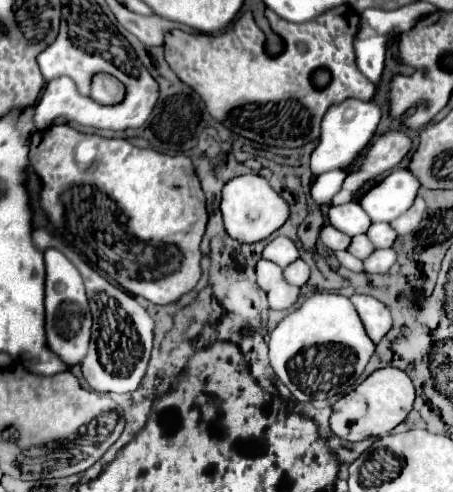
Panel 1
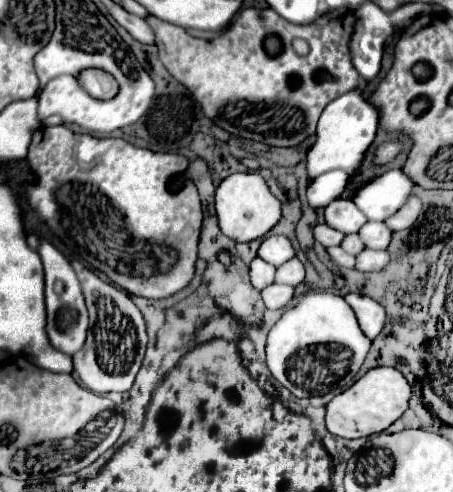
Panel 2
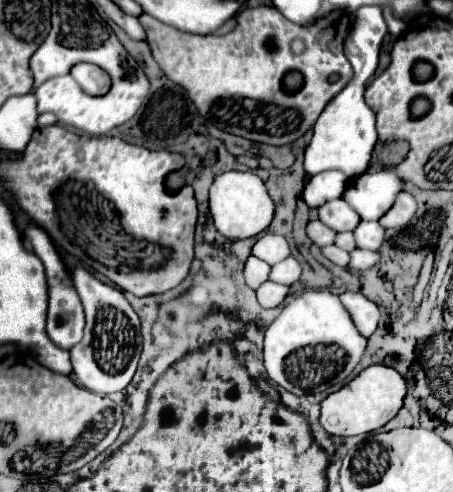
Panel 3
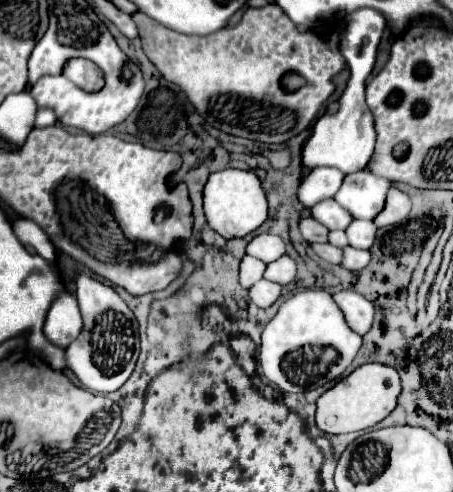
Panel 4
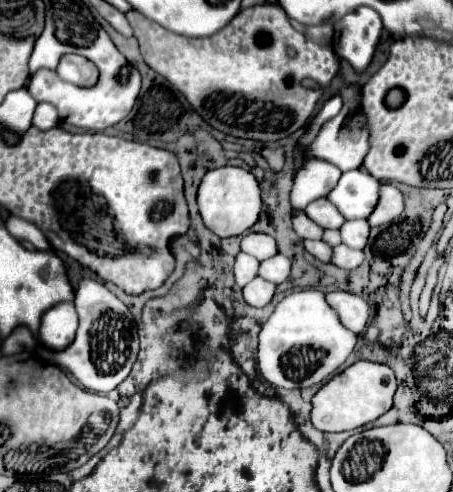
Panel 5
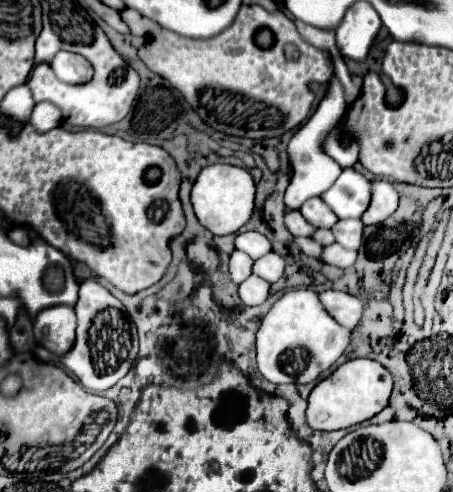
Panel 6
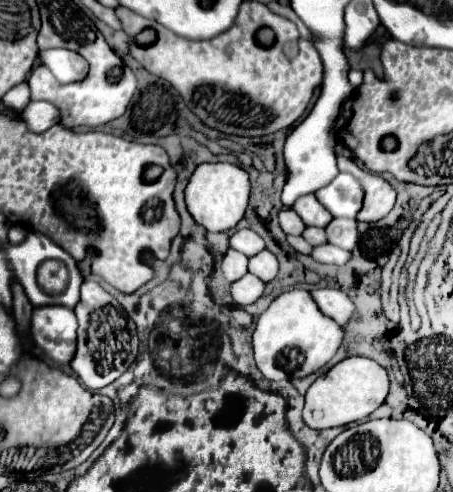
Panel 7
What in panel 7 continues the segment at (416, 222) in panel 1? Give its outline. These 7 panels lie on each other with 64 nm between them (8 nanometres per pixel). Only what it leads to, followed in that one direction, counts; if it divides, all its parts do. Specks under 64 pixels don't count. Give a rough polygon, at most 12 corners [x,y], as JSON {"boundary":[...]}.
{"boundary":[[338,158],[342,172],[364,186],[360,222],[378,222],[394,208],[396,192],[382,176]]}

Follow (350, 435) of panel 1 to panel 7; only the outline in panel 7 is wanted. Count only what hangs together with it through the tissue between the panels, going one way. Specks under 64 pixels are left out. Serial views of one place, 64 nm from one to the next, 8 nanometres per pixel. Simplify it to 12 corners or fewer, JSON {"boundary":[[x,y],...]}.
{"boundary":[[360,356],[308,388],[314,430],[360,422],[384,404],[388,374]]}

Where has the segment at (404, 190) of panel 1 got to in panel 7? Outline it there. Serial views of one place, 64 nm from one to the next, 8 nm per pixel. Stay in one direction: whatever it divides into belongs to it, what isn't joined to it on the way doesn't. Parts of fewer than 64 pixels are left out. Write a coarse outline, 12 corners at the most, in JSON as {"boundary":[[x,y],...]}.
{"boundary":[[340,172],[316,198],[334,218],[356,218],[364,188]]}

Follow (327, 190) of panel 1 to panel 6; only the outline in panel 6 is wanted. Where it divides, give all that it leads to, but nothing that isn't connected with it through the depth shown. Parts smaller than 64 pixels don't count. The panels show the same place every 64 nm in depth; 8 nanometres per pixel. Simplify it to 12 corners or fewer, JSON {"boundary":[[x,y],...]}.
{"boundary":[[334,76],[312,118],[288,144],[292,180],[284,202],[298,210],[342,168],[322,140],[346,112]]}

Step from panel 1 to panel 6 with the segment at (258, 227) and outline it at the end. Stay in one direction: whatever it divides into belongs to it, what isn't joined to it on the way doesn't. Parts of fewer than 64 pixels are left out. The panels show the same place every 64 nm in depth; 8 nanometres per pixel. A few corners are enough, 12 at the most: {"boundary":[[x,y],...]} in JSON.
{"boundary":[[206,166],[192,188],[200,224],[236,234],[252,218],[246,168]]}

